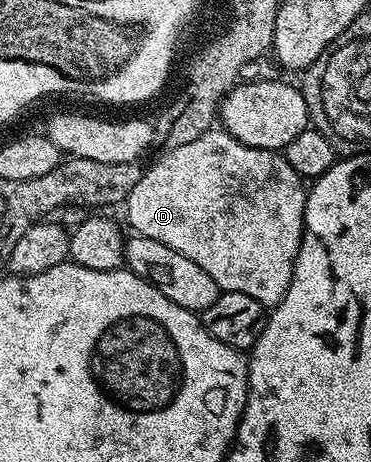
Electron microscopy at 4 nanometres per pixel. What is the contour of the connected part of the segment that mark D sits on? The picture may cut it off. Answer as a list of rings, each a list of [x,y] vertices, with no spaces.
[[[223,129],[202,133],[202,137],[194,137],[187,145],[163,152],[159,158],[153,167],[144,167],[144,176],[128,194],[126,208],[131,230],[166,245],[166,249],[174,249],[174,253],[182,253],[182,257],[190,257],[194,265],[214,277],[221,292],[246,293],[246,297],[254,297],[265,309],[280,303],[286,289],[290,289],[304,236],[308,192],[301,175],[290,169],[283,154],[242,144]]]

